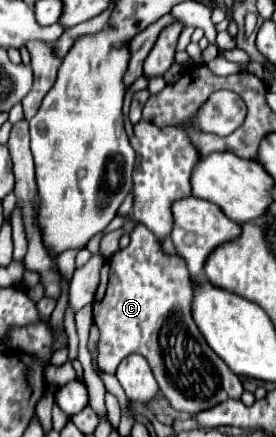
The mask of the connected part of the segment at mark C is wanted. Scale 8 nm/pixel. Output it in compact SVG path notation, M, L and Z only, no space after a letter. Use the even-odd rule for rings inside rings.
M141 223L131 233L131 243L125 249L119 249L115 255L107 259L107 263L101 269L101 287L99 291L103 297L95 297L93 301L93 321L99 327L101 339L99 339L99 357L97 365L101 371L115 375L117 365L131 353L139 353L149 361L149 367L153 369L153 375L159 383L159 389L163 397L169 401L169 405L175 411L183 411L189 415L197 415L209 407L215 407L217 403L231 399L239 399L243 393L243 385L217 355L213 355L211 347L205 343L203 335L197 331L197 325L191 317L191 299L193 299L193 287L189 271L185 269L185 263L179 255L175 255L175 265L169 265L169 255L163 253L157 237L143 227Z

